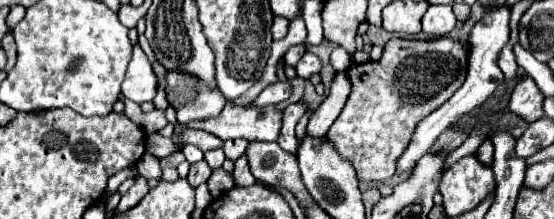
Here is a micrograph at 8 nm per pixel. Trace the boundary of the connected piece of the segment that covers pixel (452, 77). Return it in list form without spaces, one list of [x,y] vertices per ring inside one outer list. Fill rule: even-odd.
[[[392,38],[380,60],[348,68],[352,90],[326,138],[344,160],[352,162],[360,182],[386,182],[394,176],[394,162],[408,146],[420,118],[442,106],[462,86],[464,70],[464,42]]]

